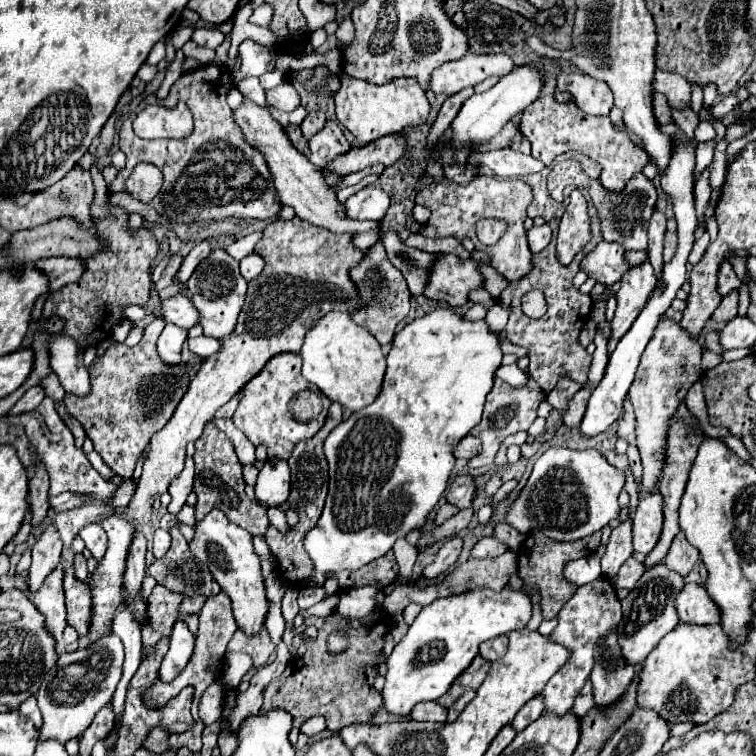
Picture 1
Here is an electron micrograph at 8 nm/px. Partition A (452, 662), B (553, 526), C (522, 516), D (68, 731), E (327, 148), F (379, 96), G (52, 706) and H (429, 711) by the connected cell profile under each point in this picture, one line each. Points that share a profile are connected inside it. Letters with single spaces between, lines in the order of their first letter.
A
B C
D G
E
F
H

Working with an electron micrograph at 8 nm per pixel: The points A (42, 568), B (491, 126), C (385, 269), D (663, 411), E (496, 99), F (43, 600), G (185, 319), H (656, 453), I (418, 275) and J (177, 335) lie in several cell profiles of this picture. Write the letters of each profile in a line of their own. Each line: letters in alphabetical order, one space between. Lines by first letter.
A
B E
C
D H
F
G
I
J

